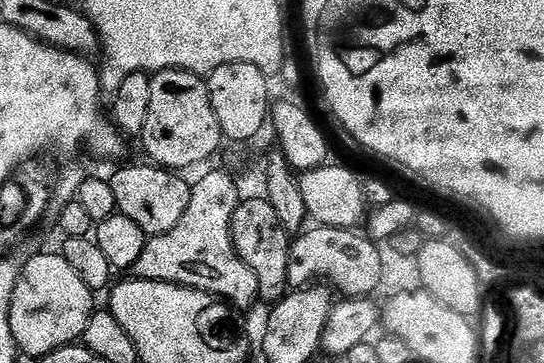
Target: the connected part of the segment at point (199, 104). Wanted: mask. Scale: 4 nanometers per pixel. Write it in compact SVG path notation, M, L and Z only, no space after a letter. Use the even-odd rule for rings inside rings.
M161 71L152 78L152 97L149 101L149 117L145 117L145 129L141 136L143 147L152 164L166 167L176 173L182 167L195 167L203 163L224 142L221 125L217 125L217 113L209 101L206 78L188 71Z

